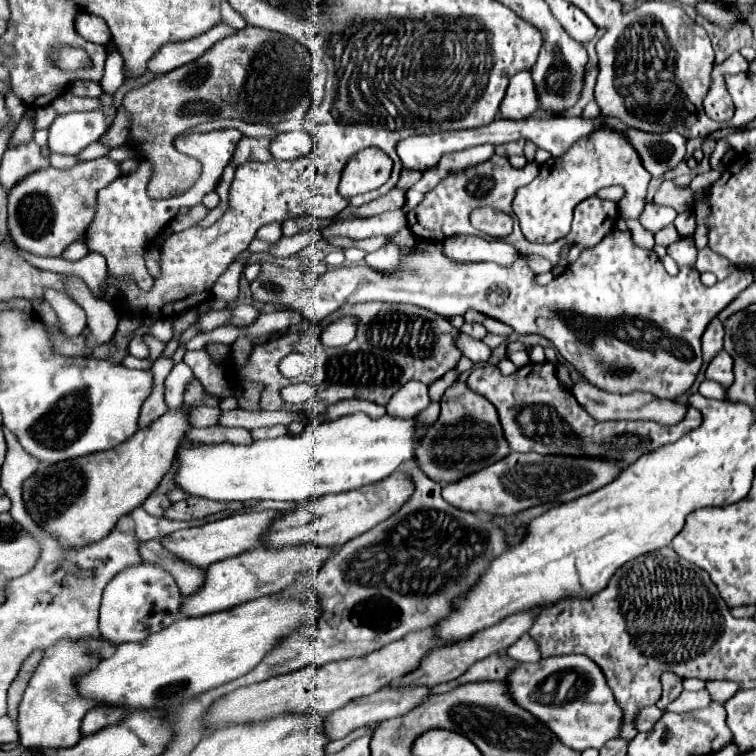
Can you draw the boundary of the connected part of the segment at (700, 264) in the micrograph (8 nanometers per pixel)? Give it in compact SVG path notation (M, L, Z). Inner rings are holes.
M710 247L698 249L698 257L696 257L696 269L698 269L700 273L706 273L706 271L714 273L714 275L718 277L718 281L722 281L724 277L728 277L728 275L734 271L732 263L728 263L728 259L720 257L718 253L710 251Z

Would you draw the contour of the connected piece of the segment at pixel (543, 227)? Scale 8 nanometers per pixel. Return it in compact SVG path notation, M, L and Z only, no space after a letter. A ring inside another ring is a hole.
M602 129L598 133L592 133L590 137L574 143L574 147L564 153L562 157L552 157L548 159L544 165L540 165L540 173L538 177L520 187L516 191L516 197L514 197L514 213L516 217L520 219L520 229L524 233L524 237L532 243L554 243L562 237L568 235L568 231L571 229L571 223L573 220L574 207L586 199L586 197L592 197L596 193L596 189L600 187L608 187L608 185L620 185L624 187L624 197L620 199L620 215L624 221L630 221L630 219L638 219L644 211L644 205L646 205L646 189L648 189L648 183L650 183L650 175L648 171L642 167L640 163L640 157L638 153L632 149L632 145L618 133L608 133L608 129Z

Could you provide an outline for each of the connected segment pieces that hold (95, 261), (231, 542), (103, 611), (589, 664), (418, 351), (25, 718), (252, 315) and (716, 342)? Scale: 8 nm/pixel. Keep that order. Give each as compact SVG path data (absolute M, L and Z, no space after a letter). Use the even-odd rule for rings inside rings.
M20 251L20 255L24 255L24 259L28 259L32 265L36 265L40 269L56 271L56 273L64 273L64 275L76 275L76 277L84 279L84 283L88 285L91 293L96 298L101 298L107 265L105 257L100 255L100 253L90 251L80 261L66 261L62 257L44 259L44 257L36 257L36 255L28 253L28 251Z
M252 511L252 513L238 513L220 521L212 521L200 527L192 527L192 529L180 529L174 531L172 535L166 535L164 539L160 539L160 543L164 545L166 551L170 551L172 555L176 555L182 561L188 561L200 569L206 569L208 565L222 561L226 557L234 557L240 555L248 549L254 549L260 545L260 535L264 533L264 529L278 517L278 513L274 511Z
M142 563L138 567L128 567L120 571L104 589L100 607L100 635L112 645L128 641L144 641L148 635L162 631L178 619L182 595L172 579L162 567L152 563Z
M558 655L558 657L542 659L538 663L524 663L524 665L520 663L508 673L506 685L508 685L508 695L510 699L514 699L516 705L524 707L524 711L528 711L540 723L544 723L544 727L548 727L554 735L558 735L562 745L574 751L584 751L586 747L600 749L608 739L618 737L622 711L614 701L612 689L608 687L602 669L586 655Z
M358 303L358 305L346 305L342 311L352 311L360 317L360 327L354 337L344 347L322 347L322 385L318 385L318 393L312 399L312 403L320 399L328 399L328 403L338 403L344 399L364 399L378 405L386 405L390 397L408 381L418 379L422 383L434 383L444 373L456 367L460 359L460 351L454 345L454 333L456 327L450 325L450 321L442 315L436 315L428 309L412 307L412 305L392 305L392 303Z
M60 641L44 653L44 659L36 667L34 677L30 679L24 697L20 701L20 715L18 715L18 735L22 747L74 747L80 741L80 721L86 711L92 707L86 699L82 699L72 679L82 671L92 669L100 659L94 655L84 653L86 641Z
M236 305L234 311L232 311L232 321L230 321L230 325L246 327L246 325L254 323L258 315L260 315L260 309L256 309L254 305Z
M712 319L702 335L704 363L710 363L722 351L722 345L724 345L724 327L722 327L720 319Z

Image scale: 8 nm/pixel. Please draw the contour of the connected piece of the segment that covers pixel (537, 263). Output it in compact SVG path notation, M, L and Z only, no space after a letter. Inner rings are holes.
M524 257L524 259L526 259L528 267L530 267L534 273L546 273L546 271L552 269L552 263L550 263L548 259L544 259L544 257Z

